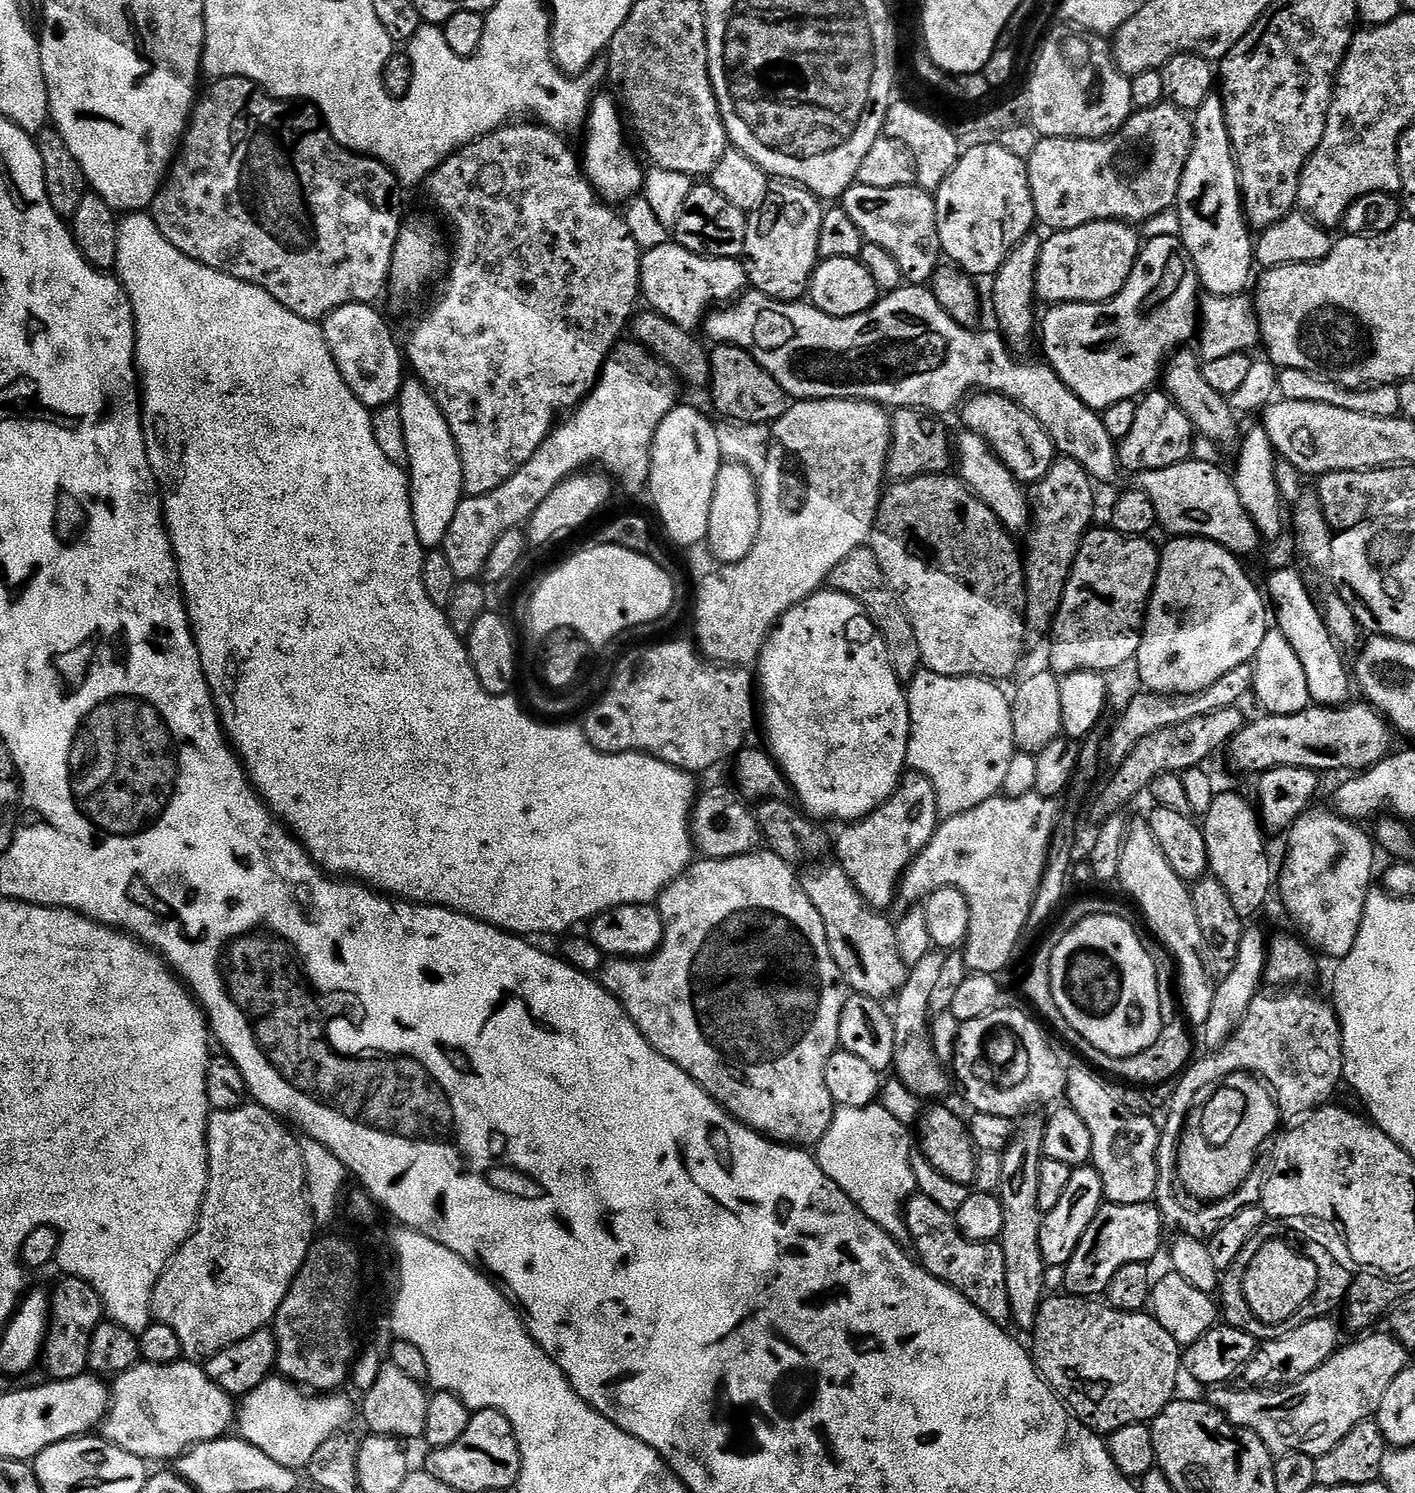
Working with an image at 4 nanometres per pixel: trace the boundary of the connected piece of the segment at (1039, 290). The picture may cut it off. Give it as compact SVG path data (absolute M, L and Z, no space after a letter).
M1095 220L1065 232L1053 231L1042 246L1036 271L1036 294L1045 305L1107 304L1126 286L1140 257L1142 236L1123 220Z

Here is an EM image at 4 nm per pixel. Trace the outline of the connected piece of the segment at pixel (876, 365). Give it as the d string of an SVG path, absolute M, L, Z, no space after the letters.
M928 286L896 288L881 295L870 310L850 318L822 314L822 310L808 302L775 300L761 292L748 290L723 310L709 311L702 321L702 332L712 339L713 345L732 344L736 348L744 348L771 374L774 382L778 382L778 386L796 400L870 400L889 410L919 408L929 414L941 414L955 413L975 392L993 392L1010 398L1042 422L1059 455L1082 462L1093 481L1111 485L1116 472L1121 471L1120 458L1117 441L1106 434L1101 413L1083 404L1047 363L1023 364L1020 361L1023 359L1014 355L999 331L976 331L956 322L939 305Z

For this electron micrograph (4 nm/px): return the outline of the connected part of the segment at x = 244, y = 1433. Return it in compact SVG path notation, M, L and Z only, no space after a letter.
M269 1378L242 1397L234 1421L238 1436L293 1470L307 1469L310 1458L326 1438L343 1433L348 1424L344 1408L332 1394L309 1394L283 1378Z

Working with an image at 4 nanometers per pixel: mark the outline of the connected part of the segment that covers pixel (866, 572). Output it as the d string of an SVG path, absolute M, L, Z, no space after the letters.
M865 546L846 554L838 566L828 575L827 587L834 592L853 596L866 610L872 625L880 631L882 642L888 651L894 674L901 682L910 682L921 671L918 638L914 634L914 626L910 622L908 612L900 603L895 590L886 582L886 574L882 574L882 566L878 566L878 558L874 558L871 546Z

